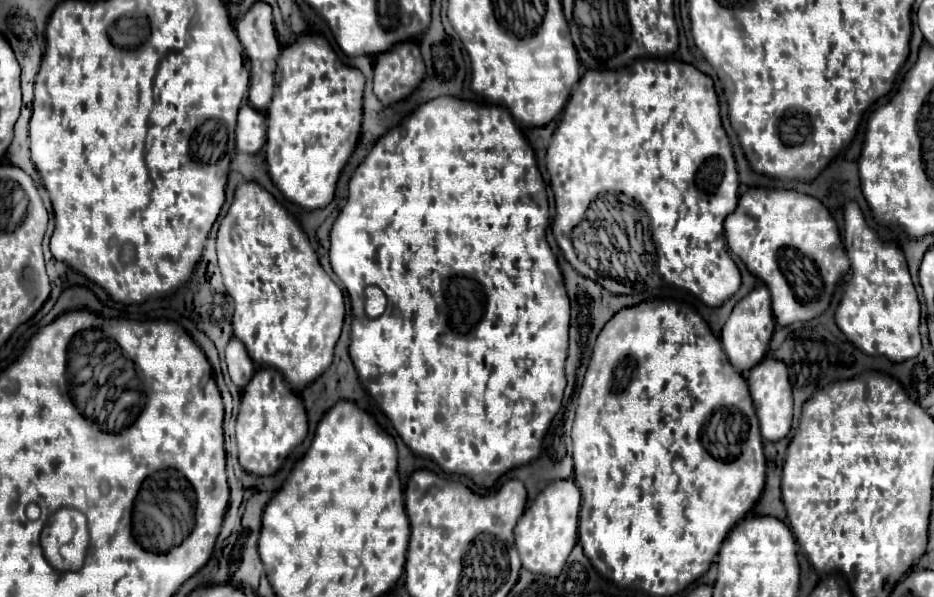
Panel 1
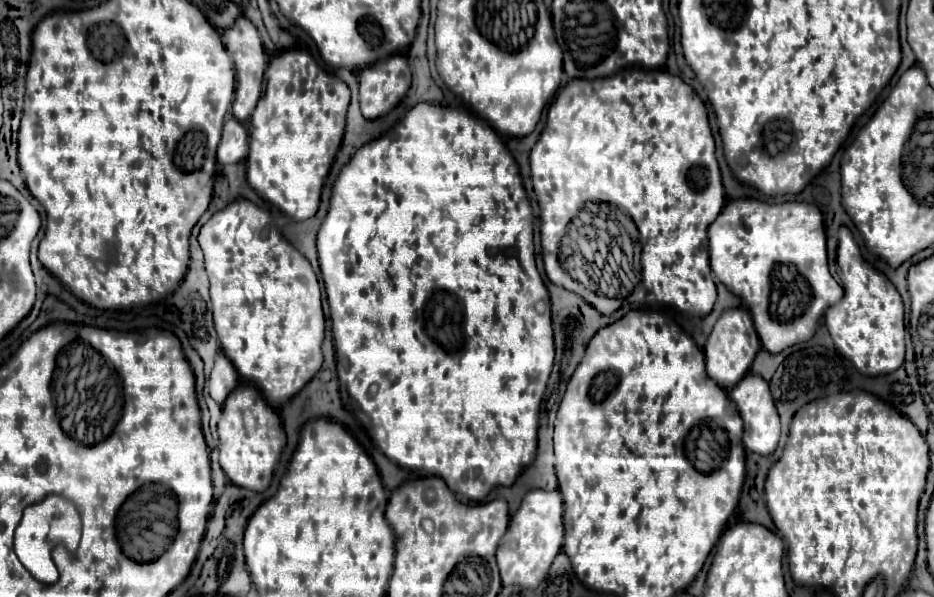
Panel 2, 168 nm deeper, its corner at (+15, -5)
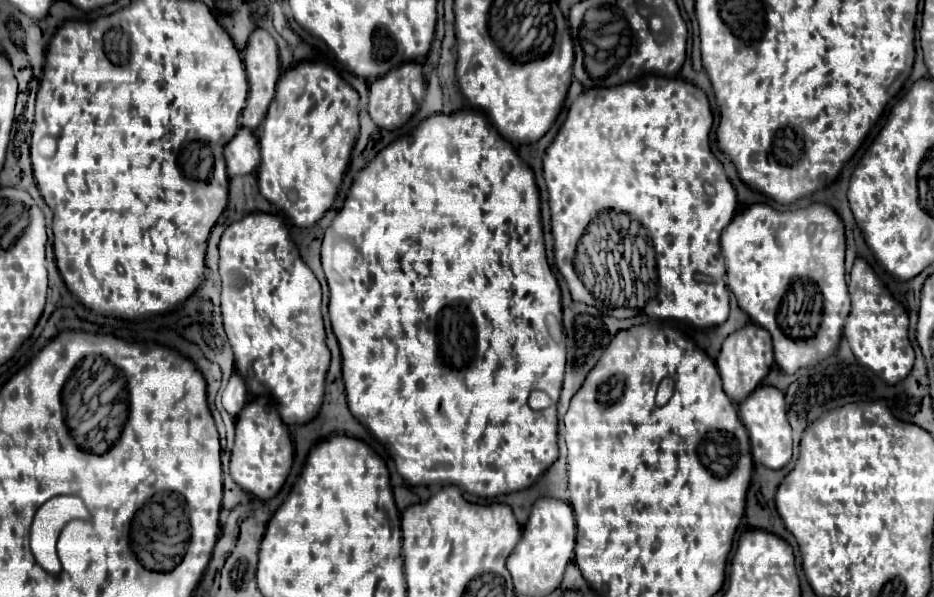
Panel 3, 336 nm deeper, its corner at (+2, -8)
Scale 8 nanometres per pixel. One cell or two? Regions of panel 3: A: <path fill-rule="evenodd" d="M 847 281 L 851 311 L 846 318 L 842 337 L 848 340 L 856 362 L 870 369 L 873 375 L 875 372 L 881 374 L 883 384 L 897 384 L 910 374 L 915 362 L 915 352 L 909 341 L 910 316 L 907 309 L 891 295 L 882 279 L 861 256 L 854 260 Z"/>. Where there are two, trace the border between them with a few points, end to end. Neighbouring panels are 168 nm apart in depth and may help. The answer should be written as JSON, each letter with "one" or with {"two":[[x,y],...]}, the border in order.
{"A":"one"}

